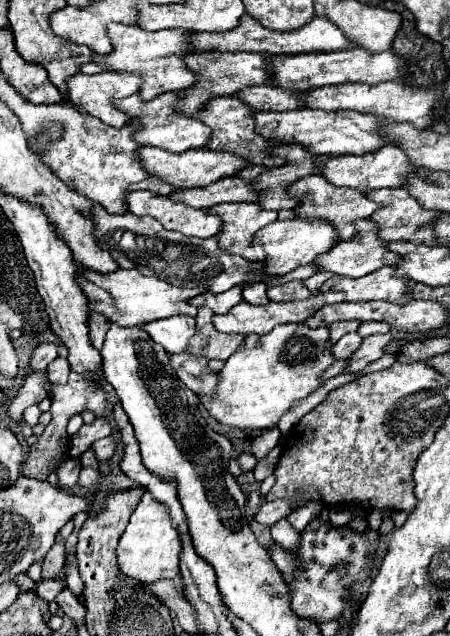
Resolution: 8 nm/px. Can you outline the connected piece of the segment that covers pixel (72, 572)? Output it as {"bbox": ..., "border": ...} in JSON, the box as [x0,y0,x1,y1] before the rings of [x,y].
{"bbox":[65,557,83,597],"border":[[[71,557],[71,563],[65,565],[67,567],[67,589],[73,591],[77,597],[83,597],[83,581],[79,577],[79,571],[77,571],[77,561]]]}

